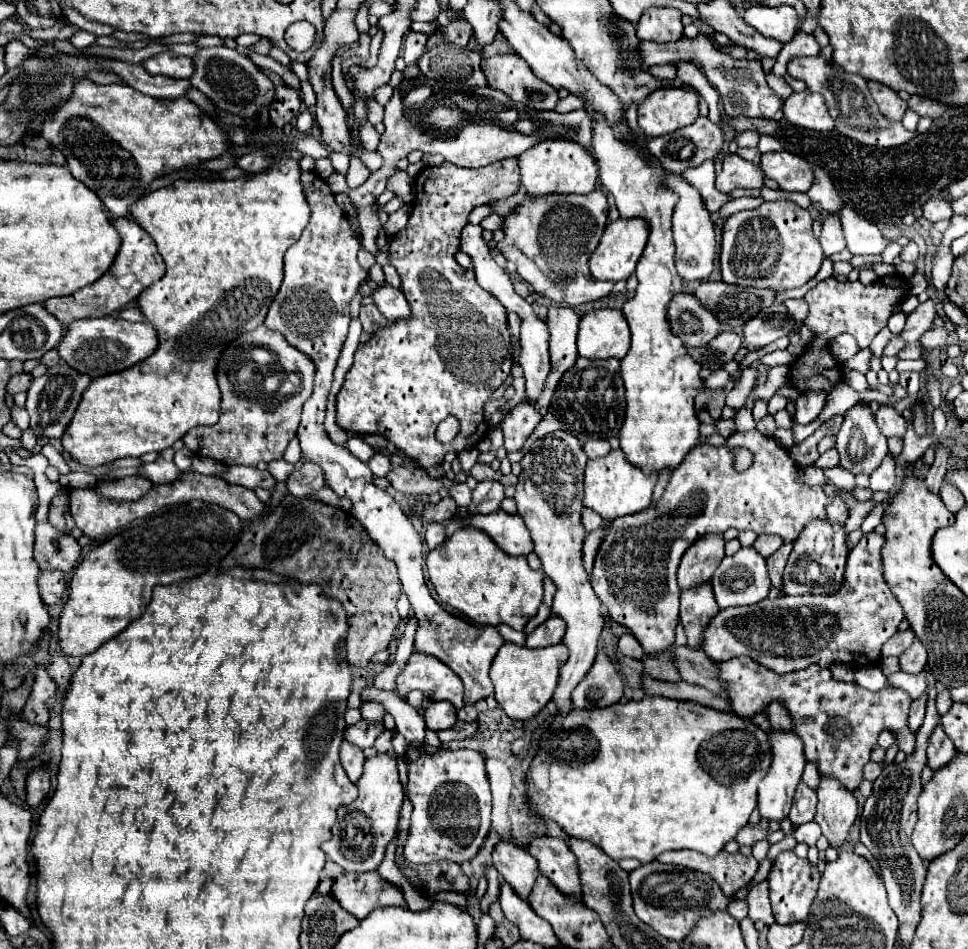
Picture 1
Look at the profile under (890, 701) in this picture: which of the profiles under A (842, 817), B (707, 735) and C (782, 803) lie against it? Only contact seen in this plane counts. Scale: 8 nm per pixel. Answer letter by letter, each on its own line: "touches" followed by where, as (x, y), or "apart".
A: touches (837, 779)
B: touches (740, 715)
C: touches (802, 741)

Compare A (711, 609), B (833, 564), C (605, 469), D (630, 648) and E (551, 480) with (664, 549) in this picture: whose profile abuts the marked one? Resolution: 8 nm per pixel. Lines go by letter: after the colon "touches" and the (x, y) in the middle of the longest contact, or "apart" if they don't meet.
A: touches (678, 607)
B: touches (818, 519)
C: touches (627, 515)
D: touches (639, 643)
E: touches (596, 594)

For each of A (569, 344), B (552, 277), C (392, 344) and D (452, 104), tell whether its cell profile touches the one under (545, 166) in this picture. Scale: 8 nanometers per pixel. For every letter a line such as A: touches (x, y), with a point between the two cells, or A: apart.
A: apart
B: touches (560, 193)
C: touches (519, 174)
D: touches (558, 137)

